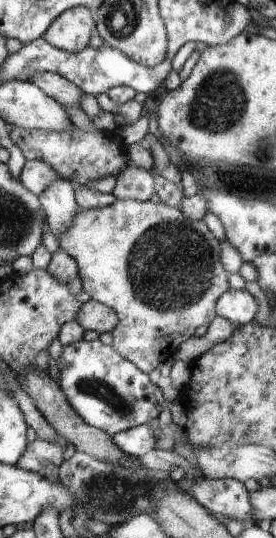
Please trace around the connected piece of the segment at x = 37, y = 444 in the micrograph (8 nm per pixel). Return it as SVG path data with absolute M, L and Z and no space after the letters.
M41 438L30 441L25 453L19 458L19 467L27 471L43 472L46 467L56 466L64 462L64 447L49 443Z

